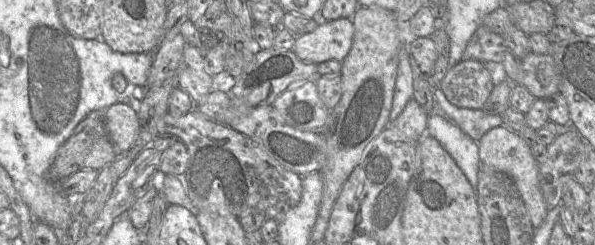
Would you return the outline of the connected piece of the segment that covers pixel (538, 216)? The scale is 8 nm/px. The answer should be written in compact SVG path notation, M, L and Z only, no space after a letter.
M506 126L489 130L478 142L481 164L493 167L507 174L515 183L525 207L530 215L534 229L544 221L548 208L539 187L539 163L536 162L529 146L515 131Z

